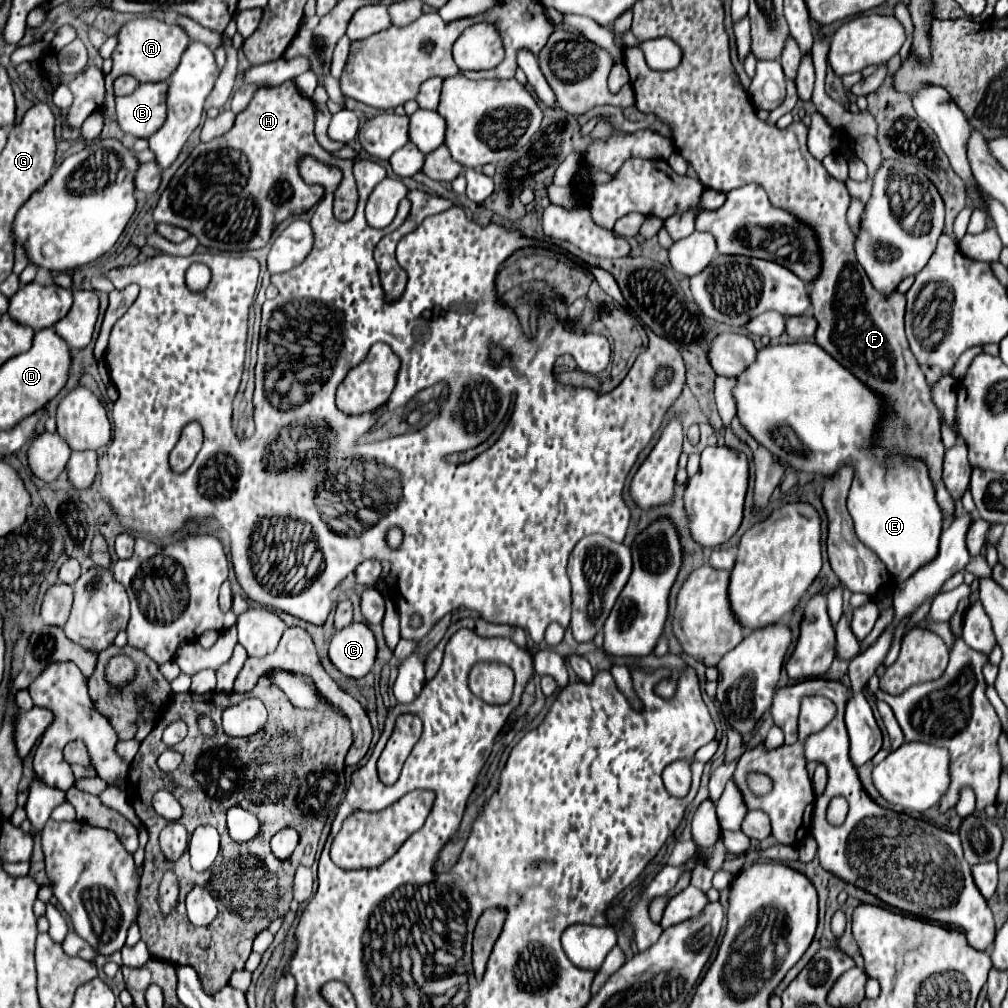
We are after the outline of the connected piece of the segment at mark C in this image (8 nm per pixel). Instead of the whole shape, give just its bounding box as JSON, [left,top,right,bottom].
[329,623,377,677]

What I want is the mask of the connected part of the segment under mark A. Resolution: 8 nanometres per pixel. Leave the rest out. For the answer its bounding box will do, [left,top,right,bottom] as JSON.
[107,17,189,87]

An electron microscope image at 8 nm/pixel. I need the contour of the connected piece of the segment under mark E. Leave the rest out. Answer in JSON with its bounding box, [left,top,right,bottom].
[733,343,943,583]

